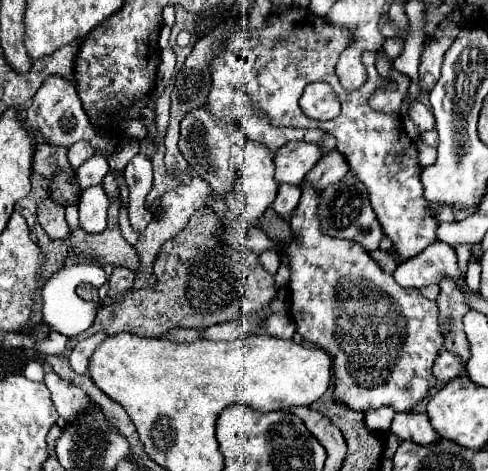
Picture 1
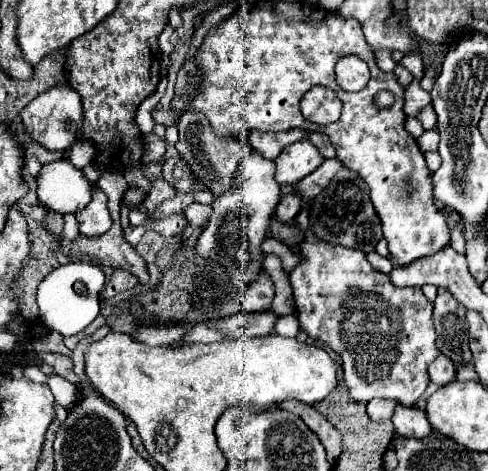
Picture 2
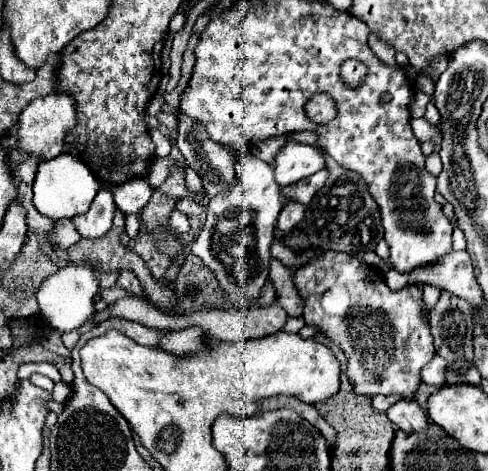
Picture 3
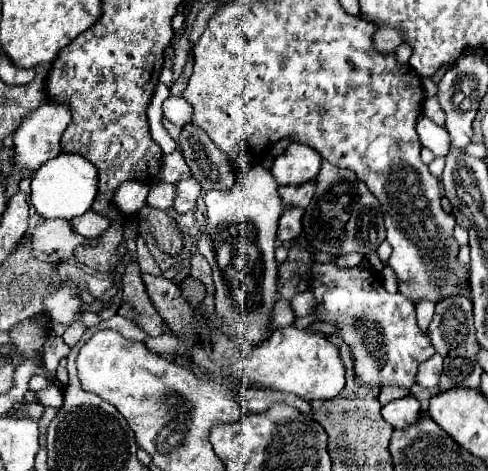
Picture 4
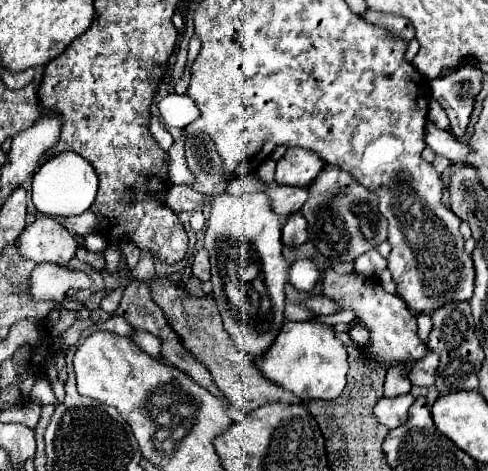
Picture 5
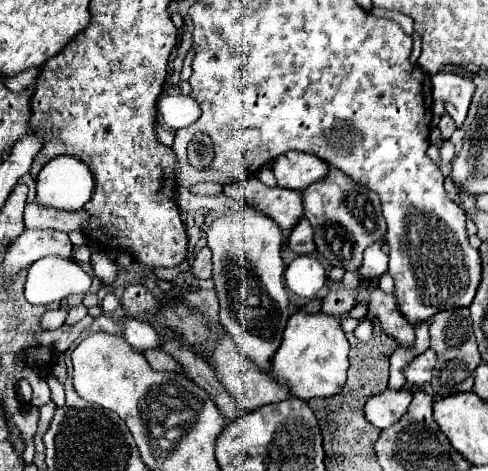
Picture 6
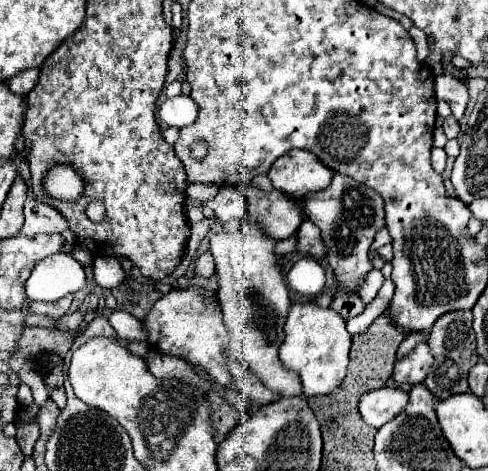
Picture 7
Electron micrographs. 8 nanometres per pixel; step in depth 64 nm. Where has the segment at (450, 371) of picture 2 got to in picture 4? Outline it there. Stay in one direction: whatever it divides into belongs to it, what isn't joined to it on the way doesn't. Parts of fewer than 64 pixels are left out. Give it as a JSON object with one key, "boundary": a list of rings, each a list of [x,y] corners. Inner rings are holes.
{"boundary":[[[434,354],[432,358],[428,358],[426,362],[420,364],[420,370],[416,374],[416,384],[424,386],[424,388],[438,386],[440,372],[442,372],[442,356],[440,354]]]}

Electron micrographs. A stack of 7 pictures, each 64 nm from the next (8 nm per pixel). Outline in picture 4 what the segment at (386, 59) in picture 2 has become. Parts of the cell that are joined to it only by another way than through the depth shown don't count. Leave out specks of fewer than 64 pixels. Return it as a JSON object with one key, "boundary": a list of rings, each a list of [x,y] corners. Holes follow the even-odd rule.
{"boundary":[[[380,26],[374,36],[376,48],[384,50],[384,52],[394,52],[402,42],[404,42],[404,32],[400,28],[392,28],[392,26]]]}

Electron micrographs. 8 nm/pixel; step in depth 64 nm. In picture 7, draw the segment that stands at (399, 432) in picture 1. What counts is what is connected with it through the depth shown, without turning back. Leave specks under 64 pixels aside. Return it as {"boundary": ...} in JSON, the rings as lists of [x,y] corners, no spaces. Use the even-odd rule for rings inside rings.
{"boundary":[[[376,388],[366,392],[360,398],[358,412],[364,418],[364,422],[372,428],[384,426],[388,420],[392,420],[408,402],[408,394],[402,388]]]}

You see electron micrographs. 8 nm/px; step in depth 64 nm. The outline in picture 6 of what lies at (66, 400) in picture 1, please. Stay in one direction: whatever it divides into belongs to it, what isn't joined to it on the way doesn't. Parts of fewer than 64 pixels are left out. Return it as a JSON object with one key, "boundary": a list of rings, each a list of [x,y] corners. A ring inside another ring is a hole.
{"boundary":[[[24,366],[24,370],[22,370],[22,378],[28,380],[30,386],[32,386],[32,390],[34,390],[34,394],[32,394],[32,404],[34,404],[34,406],[44,406],[44,404],[48,402],[48,398],[50,398],[50,388],[48,388],[46,380],[42,380],[42,378],[40,378],[32,368],[28,368],[28,366]]]}

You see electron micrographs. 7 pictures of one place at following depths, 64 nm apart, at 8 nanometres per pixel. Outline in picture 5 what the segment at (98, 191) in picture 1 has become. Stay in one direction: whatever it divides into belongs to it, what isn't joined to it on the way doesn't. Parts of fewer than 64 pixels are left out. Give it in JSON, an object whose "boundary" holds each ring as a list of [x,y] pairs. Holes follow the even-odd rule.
{"boundary":[[[88,210],[88,212],[82,212],[80,216],[64,216],[64,218],[56,218],[52,216],[58,224],[62,224],[68,232],[74,232],[78,236],[88,236],[92,234],[96,228],[98,228],[98,218]]]}

